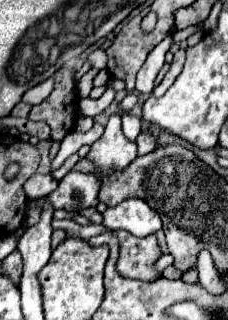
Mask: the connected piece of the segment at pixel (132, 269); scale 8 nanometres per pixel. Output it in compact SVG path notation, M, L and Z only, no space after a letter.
M125 230L115 232L119 238L119 260L117 260L117 272L127 278L135 280L155 280L159 278L157 270L153 268L155 260L161 256L161 250L157 246L155 234L137 238Z

